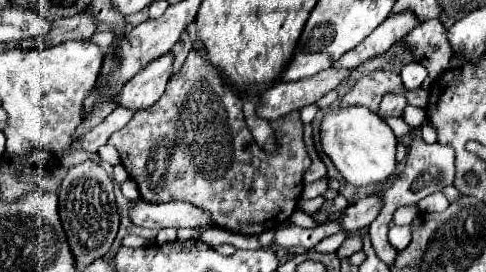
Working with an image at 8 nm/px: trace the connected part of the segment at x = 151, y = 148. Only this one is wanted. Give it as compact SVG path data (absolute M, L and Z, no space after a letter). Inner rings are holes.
M190 50L182 70L168 80L160 100L150 108L140 110L122 130L114 132L108 144L120 152L122 166L138 184L140 196L146 202L184 200L206 210L216 228L238 234L260 234L278 228L292 216L302 194L302 174L310 166L310 156L302 142L300 112L290 112L286 118L272 122L272 128L280 144L278 154L266 154L254 142L242 114L242 100L222 84L220 74L200 50Z

